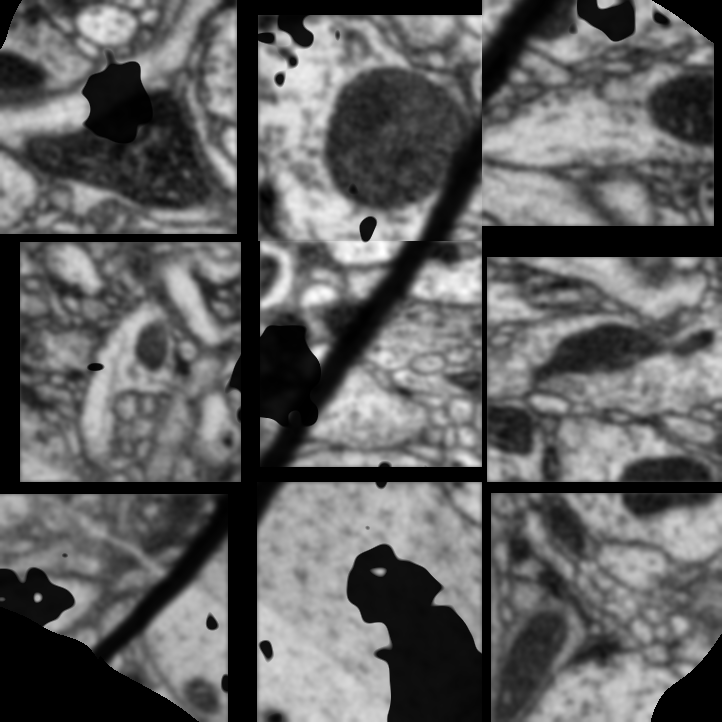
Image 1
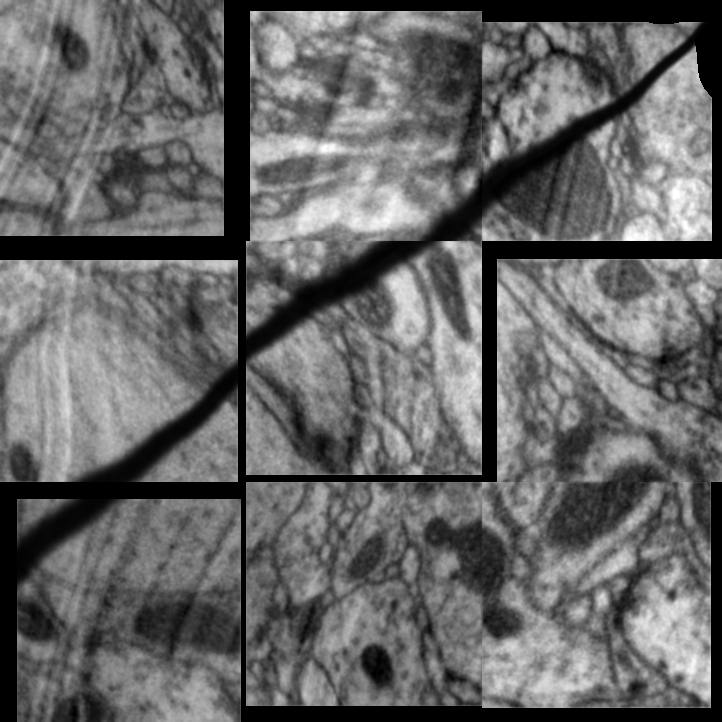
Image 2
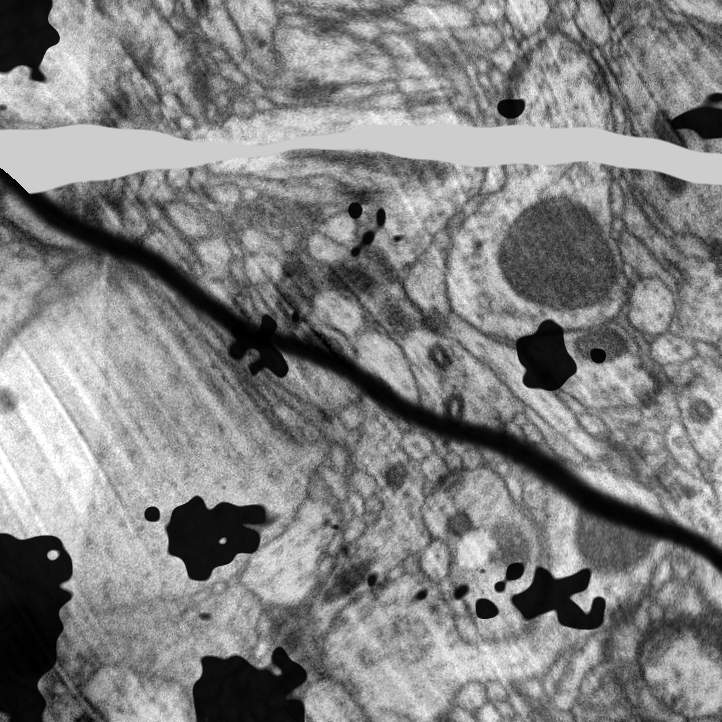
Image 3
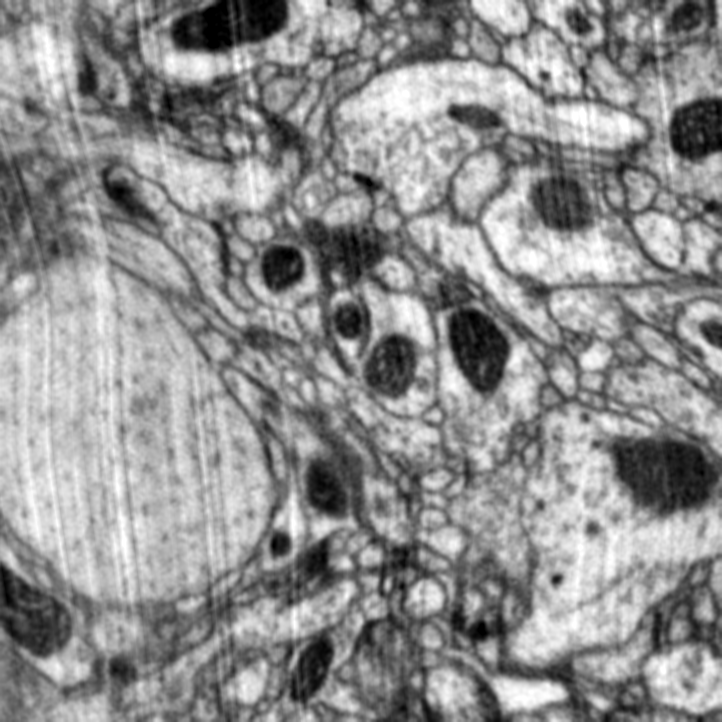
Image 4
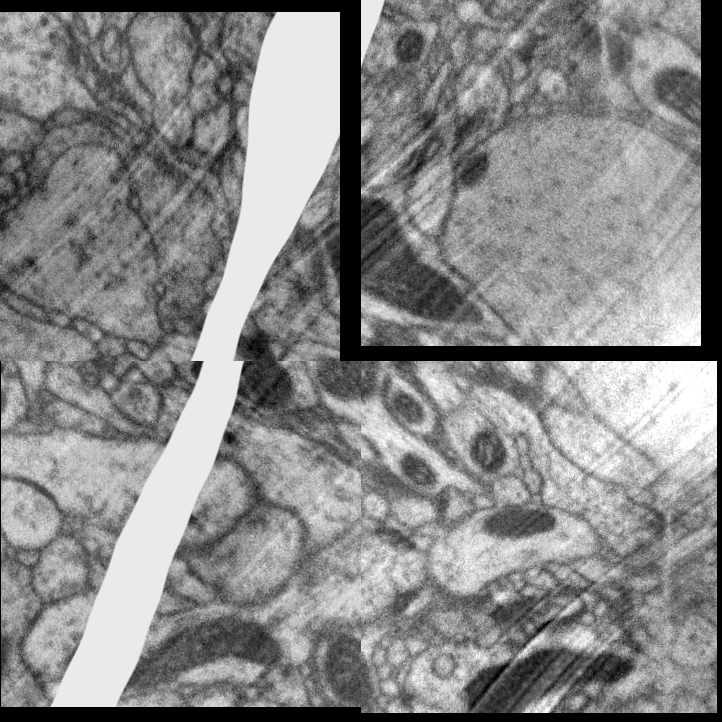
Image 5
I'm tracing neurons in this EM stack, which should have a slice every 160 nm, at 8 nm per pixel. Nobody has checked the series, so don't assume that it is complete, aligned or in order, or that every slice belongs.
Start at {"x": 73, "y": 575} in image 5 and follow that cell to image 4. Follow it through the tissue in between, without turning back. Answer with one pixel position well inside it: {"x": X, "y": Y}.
{"x": 640, "y": 184}

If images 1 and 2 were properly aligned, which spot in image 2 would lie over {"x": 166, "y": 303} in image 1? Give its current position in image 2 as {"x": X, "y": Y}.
{"x": 317, "y": 167}

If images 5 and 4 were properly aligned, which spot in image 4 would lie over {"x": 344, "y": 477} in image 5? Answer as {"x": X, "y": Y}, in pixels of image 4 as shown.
{"x": 427, "y": 230}

